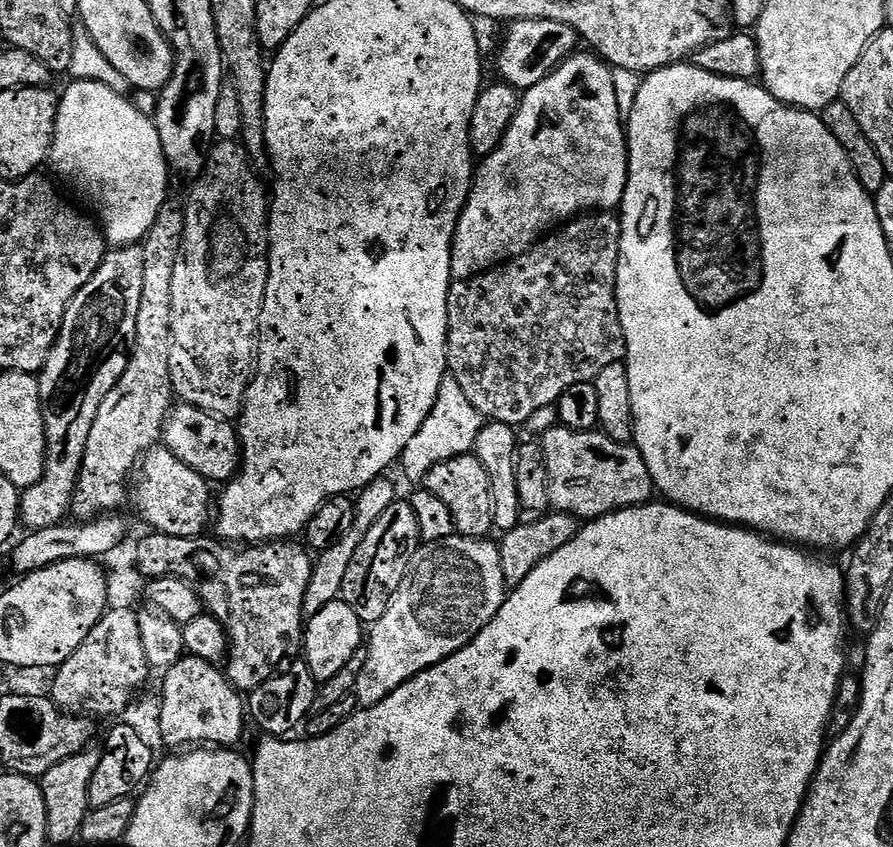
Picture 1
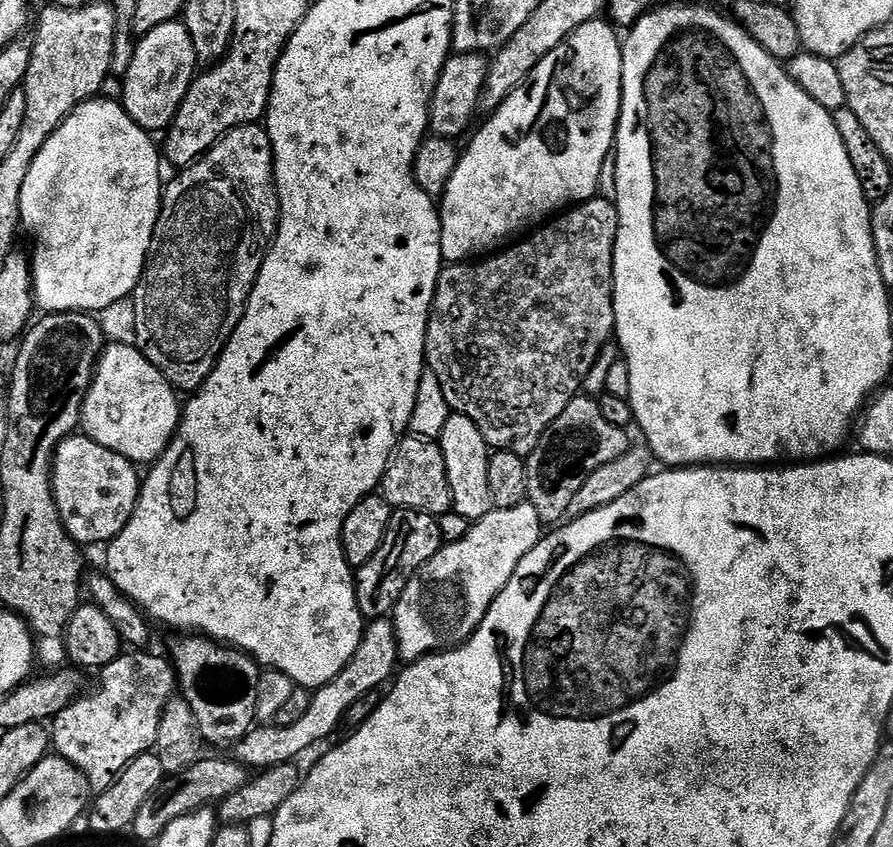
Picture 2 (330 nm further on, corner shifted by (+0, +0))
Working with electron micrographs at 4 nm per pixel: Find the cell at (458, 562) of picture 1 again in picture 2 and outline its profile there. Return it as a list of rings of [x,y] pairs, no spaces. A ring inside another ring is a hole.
[[[527,502],[493,507],[462,538],[445,543],[409,575],[390,613],[401,661],[419,660],[443,649],[467,618],[468,611],[475,604],[483,605],[503,588],[516,563],[540,539],[540,516],[541,509]]]

